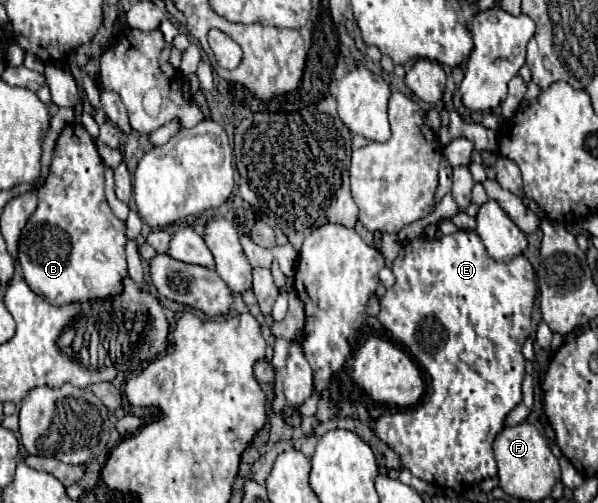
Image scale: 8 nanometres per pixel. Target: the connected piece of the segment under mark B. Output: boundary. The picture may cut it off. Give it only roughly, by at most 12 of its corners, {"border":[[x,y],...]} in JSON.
{"border":[[82,125],[56,141],[18,247],[52,305],[122,291],[126,225]]}

